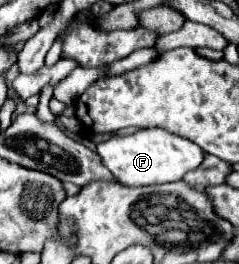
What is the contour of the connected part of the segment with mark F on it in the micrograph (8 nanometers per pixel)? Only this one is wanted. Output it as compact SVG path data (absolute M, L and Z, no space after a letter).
M161 128L139 130L135 134L121 138L109 138L97 144L97 152L103 158L103 164L113 172L117 182L125 186L151 186L151 184L177 182L189 170L197 168L205 158L203 148L199 148L195 142Z

